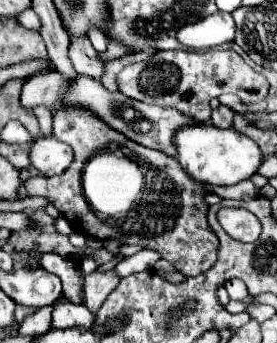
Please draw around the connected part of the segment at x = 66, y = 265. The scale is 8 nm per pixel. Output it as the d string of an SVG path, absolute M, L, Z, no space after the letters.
M44 254L40 264L46 270L50 270L52 274L58 274L58 278L62 282L64 296L70 302L74 302L74 304L82 302L84 276L80 274L80 266L74 266L70 258L62 258L62 256L56 256L56 254Z

